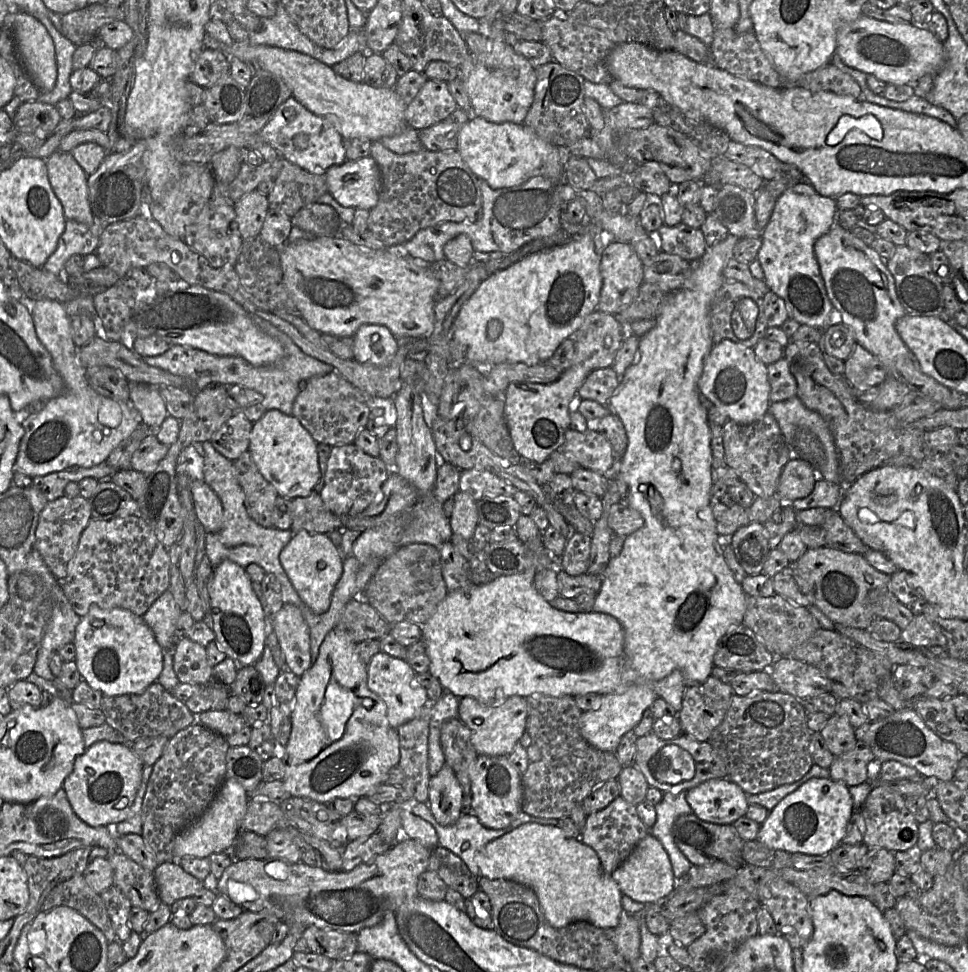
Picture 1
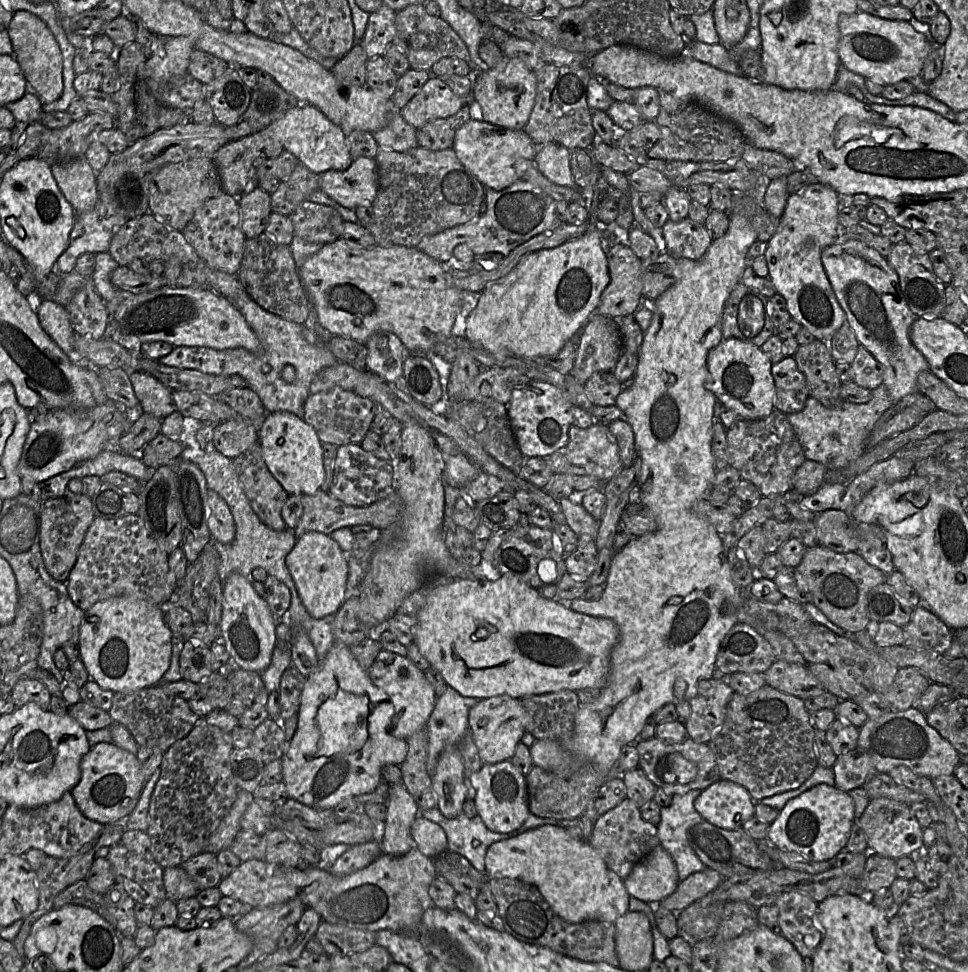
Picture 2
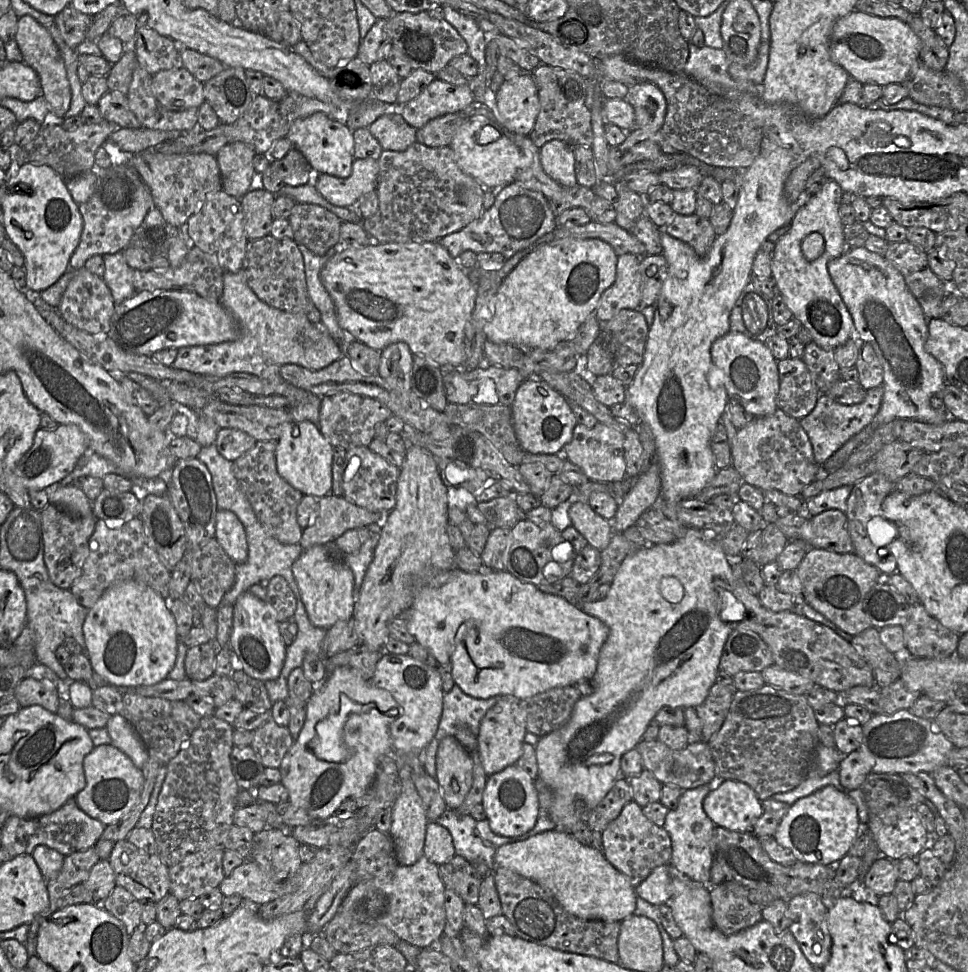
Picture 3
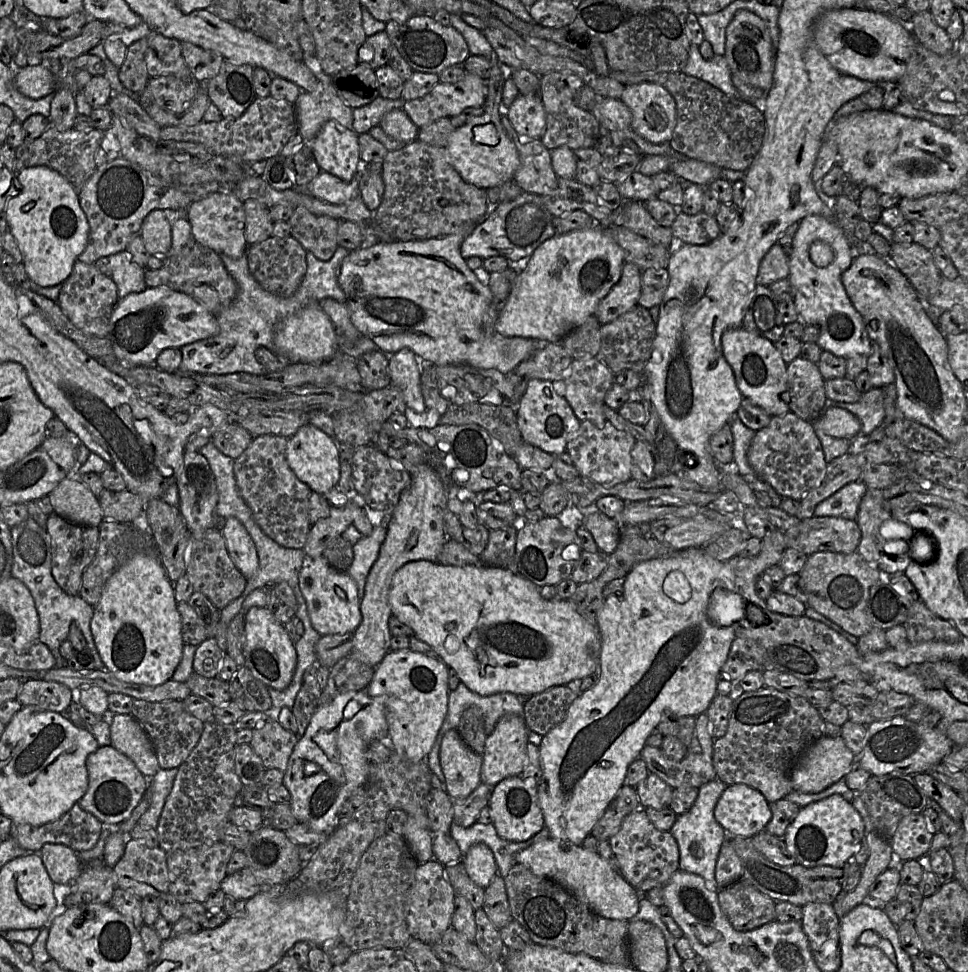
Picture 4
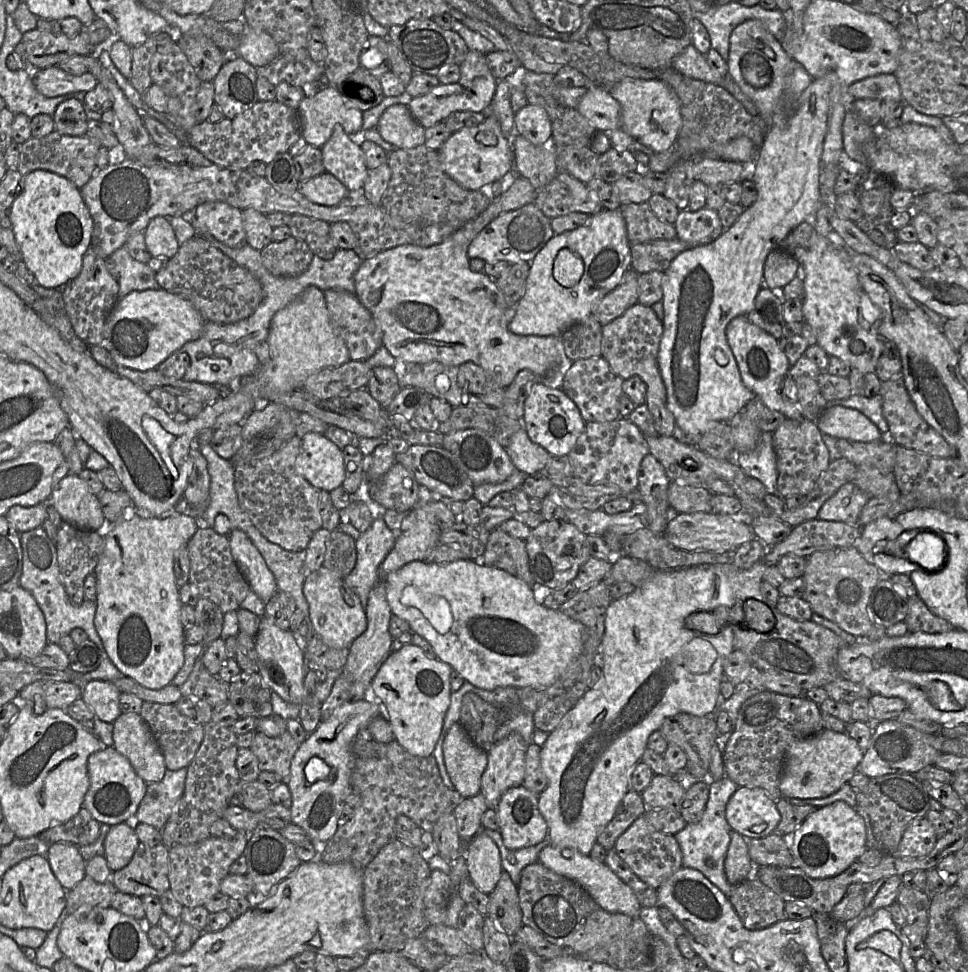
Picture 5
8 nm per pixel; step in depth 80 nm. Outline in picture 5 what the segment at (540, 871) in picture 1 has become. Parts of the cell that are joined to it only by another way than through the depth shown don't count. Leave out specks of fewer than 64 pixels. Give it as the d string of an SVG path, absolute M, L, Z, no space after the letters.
M549 844L541 850L538 862L555 873L576 881L604 910L639 918L642 906L635 893L605 863L597 862L590 855L584 855L573 848L558 848L553 844Z

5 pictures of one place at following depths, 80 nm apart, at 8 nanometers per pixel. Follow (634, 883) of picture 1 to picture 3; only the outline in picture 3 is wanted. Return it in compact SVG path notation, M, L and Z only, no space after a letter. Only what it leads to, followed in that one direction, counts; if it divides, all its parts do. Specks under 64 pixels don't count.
M671 863L656 867L649 876L635 887L637 896L652 905L668 904L671 898L673 869Z

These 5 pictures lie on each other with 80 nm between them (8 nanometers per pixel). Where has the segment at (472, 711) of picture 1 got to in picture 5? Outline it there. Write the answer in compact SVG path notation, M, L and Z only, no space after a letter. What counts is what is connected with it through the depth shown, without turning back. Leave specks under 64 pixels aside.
M510 734L494 744L487 752L488 763L481 778L481 793L488 808L495 809L501 796L509 789L523 785L527 744L517 734Z

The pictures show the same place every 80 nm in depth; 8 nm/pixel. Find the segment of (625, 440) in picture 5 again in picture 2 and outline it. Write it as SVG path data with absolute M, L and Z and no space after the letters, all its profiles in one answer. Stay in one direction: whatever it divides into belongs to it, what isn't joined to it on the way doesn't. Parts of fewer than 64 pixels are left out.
M594 423L586 429L571 425L568 430L567 445L557 451L565 455L571 465L580 466L603 481L610 480L623 468L616 438L603 423Z

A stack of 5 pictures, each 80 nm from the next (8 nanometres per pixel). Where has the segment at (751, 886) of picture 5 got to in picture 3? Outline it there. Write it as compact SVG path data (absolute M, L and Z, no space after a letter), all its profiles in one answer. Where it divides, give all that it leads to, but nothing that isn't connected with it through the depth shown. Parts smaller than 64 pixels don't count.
M727 880L710 887L712 921L726 935L752 927L762 919L762 908L749 900L749 890Z

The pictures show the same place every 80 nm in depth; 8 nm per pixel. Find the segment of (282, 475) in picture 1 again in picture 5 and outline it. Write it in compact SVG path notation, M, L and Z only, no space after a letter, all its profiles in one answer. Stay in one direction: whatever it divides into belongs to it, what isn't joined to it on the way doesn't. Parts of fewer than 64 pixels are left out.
M309 432L301 437L295 467L310 484L327 492L342 486L345 479L342 450L321 433Z

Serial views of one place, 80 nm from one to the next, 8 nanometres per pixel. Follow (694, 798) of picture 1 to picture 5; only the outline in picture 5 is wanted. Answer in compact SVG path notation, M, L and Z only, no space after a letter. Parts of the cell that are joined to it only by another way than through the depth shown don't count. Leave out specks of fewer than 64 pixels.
M740 786L726 804L725 818L731 830L747 840L774 833L781 815L764 789Z

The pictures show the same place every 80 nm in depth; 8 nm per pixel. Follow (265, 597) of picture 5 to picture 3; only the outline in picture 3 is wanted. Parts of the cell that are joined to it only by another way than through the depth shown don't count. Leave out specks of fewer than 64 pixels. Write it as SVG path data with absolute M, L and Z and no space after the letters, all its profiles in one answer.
M217 511L214 537L236 564L246 561L248 557L247 537L243 524L234 512Z

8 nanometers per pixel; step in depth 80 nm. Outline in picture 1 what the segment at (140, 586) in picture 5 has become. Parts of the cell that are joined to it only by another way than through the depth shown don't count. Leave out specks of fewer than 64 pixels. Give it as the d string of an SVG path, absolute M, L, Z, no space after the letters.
M93 605L88 613L81 617L75 630L73 644L76 648L74 661L88 685L104 696L143 693L152 683L156 682L162 669L164 650L156 641L153 631L141 616L122 608L103 609Z

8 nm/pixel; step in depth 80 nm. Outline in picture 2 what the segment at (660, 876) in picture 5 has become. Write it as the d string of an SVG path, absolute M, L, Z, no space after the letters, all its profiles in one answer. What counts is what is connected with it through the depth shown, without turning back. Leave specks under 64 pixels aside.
M625 799L603 814L595 823L588 843L600 854L607 867L625 879L634 866L660 845L657 826L646 822L636 804Z

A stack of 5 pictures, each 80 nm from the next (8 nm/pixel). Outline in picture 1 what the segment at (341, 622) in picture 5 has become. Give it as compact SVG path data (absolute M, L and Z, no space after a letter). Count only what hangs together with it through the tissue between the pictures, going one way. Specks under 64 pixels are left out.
M300 530L279 555L281 565L302 601L315 613L326 612L336 584L343 574L344 559L327 534Z

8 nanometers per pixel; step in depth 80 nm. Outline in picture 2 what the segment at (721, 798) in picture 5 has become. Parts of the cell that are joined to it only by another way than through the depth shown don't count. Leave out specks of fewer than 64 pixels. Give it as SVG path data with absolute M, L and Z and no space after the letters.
M690 790L673 795L671 805L660 810L658 838L660 845L674 860L680 881L706 868L689 843L689 831L704 820L694 807L694 801L701 791Z

